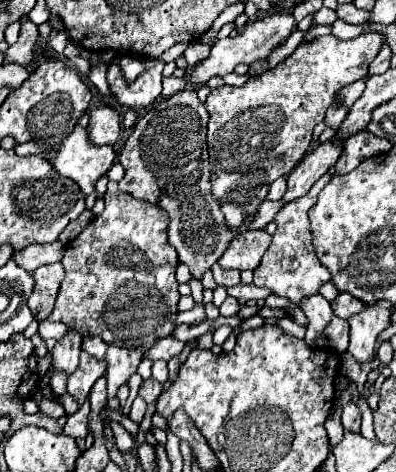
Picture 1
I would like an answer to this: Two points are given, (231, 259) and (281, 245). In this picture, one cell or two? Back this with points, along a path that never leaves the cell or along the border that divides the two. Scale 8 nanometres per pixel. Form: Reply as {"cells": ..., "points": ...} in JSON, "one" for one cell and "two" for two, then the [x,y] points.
{"cells":"two","points":[[254,270],[259,266],[265,251],[269,248],[272,234]]}

